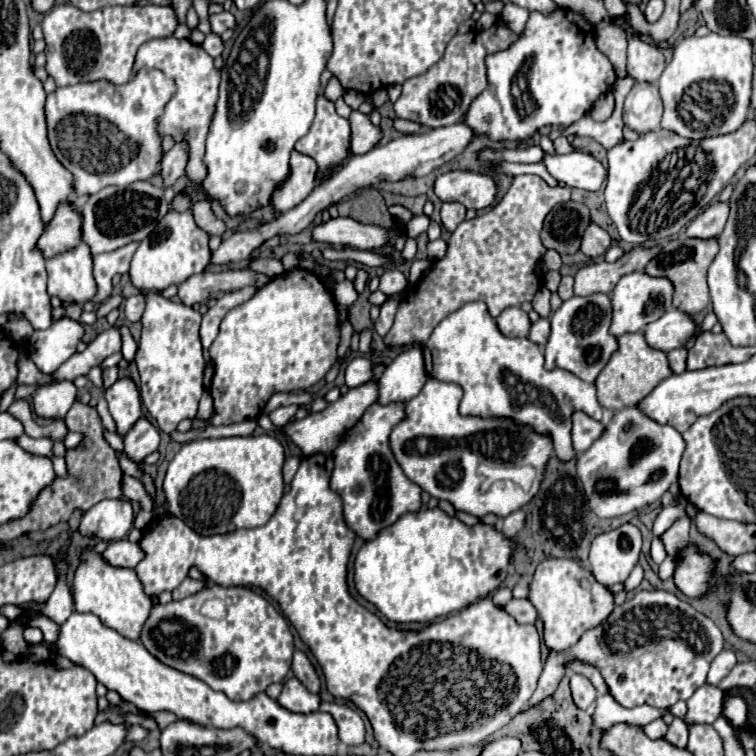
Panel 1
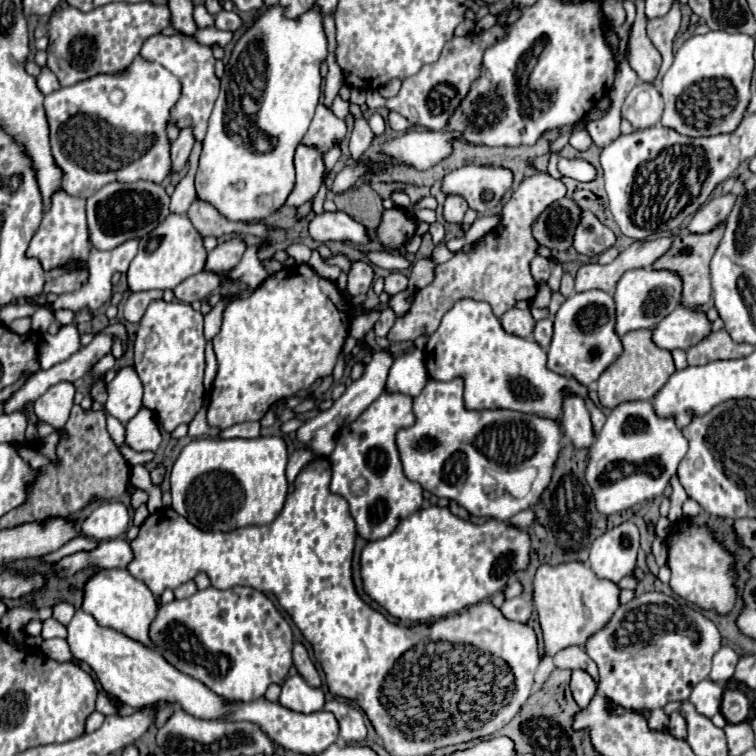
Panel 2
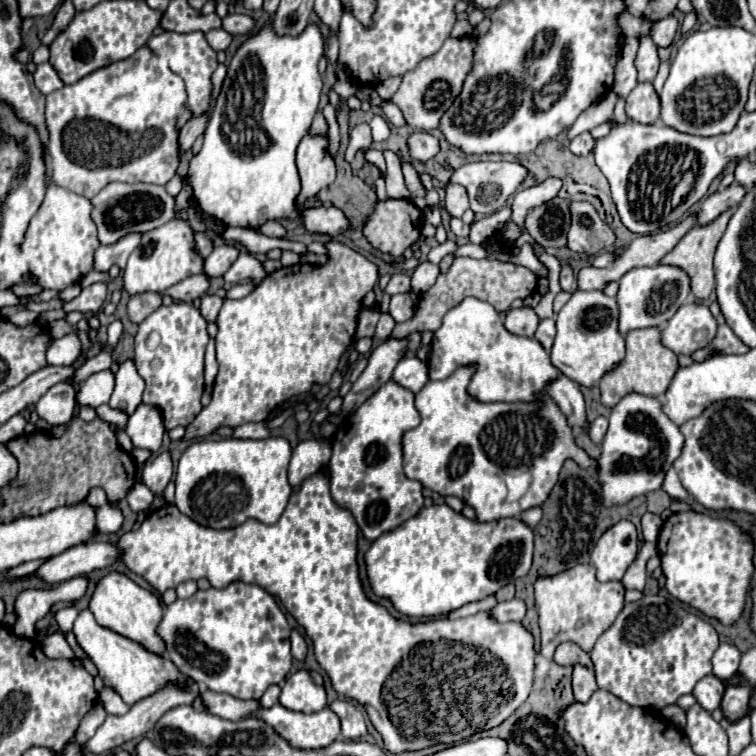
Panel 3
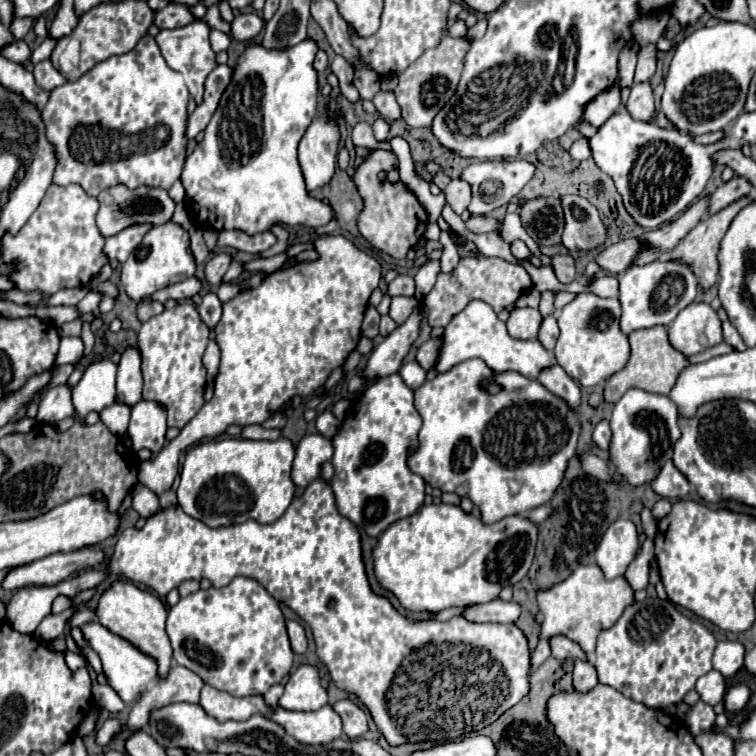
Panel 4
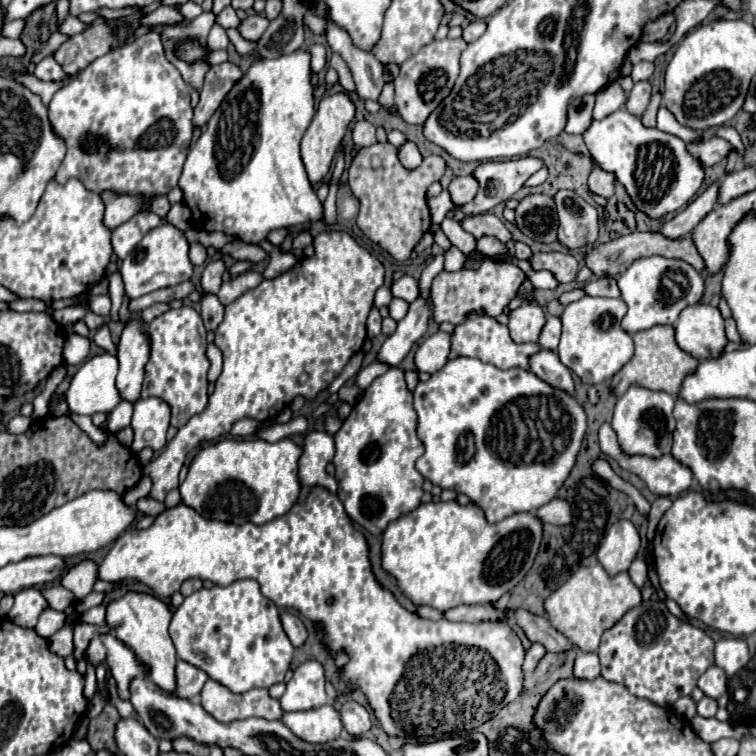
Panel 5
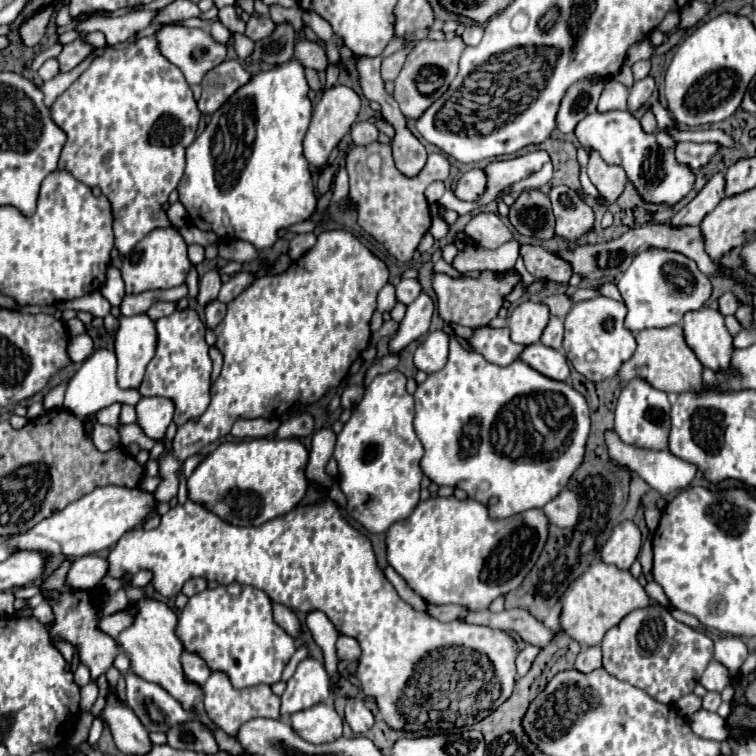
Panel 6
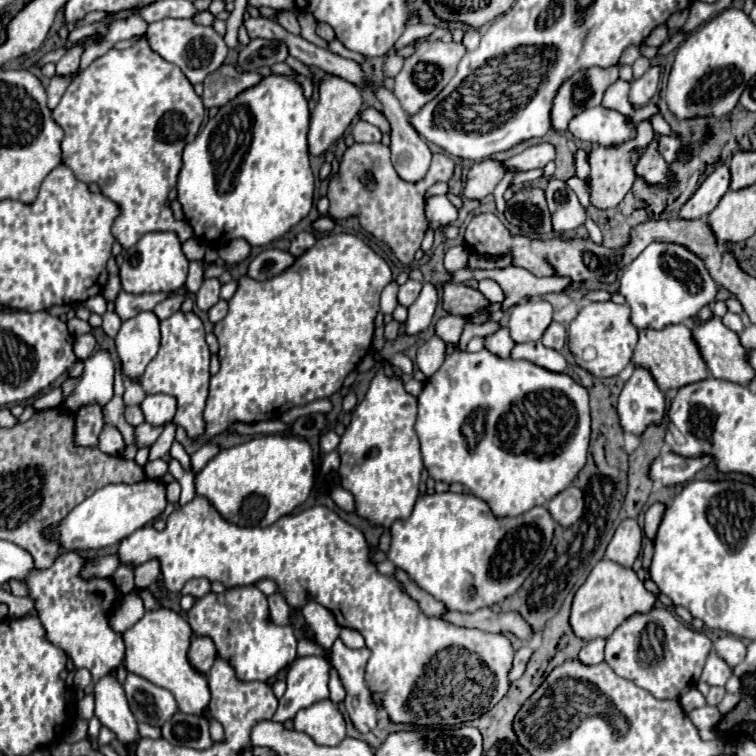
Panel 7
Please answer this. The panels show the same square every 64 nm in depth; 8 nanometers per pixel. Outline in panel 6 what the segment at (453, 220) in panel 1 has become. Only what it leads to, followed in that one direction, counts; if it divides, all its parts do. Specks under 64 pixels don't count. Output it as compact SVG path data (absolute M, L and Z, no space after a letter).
M472 168L470 172L466 172L460 178L454 194L466 202L478 202L478 200L482 200L484 192L486 192L486 184L488 184L488 176L486 176L484 168Z

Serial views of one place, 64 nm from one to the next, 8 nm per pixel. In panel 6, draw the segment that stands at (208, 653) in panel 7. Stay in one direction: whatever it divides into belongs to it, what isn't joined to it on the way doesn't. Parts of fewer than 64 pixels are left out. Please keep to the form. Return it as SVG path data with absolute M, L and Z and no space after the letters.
M184 652L182 654L182 664L184 664L184 674L188 676L188 680L196 682L196 684L204 684L204 680L208 680L211 671L208 664L204 662L204 658L198 652Z

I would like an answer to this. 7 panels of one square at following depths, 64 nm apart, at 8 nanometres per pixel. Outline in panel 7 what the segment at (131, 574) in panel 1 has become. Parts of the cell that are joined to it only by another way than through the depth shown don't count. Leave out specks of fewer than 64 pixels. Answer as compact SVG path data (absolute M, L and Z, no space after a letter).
M158 608L146 612L130 630L124 632L124 642L128 644L126 668L146 680L166 688L178 702L178 708L184 714L208 716L210 718L210 688L208 676L198 672L188 660L188 648L192 640L192 628L188 620L168 608Z

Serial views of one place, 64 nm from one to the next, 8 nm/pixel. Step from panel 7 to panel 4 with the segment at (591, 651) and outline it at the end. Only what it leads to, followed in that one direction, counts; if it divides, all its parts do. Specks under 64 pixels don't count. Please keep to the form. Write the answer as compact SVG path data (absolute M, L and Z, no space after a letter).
M576 660L574 662L574 688L586 692L598 684L596 666L590 660Z

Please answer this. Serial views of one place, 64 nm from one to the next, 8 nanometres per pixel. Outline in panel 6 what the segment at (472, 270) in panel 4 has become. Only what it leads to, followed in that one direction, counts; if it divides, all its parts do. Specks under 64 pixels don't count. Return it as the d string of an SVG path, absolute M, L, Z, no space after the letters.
M482 272L478 280L474 278L450 278L446 274L436 274L434 276L434 290L436 290L436 302L438 302L438 312L446 322L462 324L462 326L472 326L480 328L486 326L492 318L496 318L500 306L502 306L502 296L512 292L512 288L518 282L518 274L508 274L502 280L496 280L492 272Z

